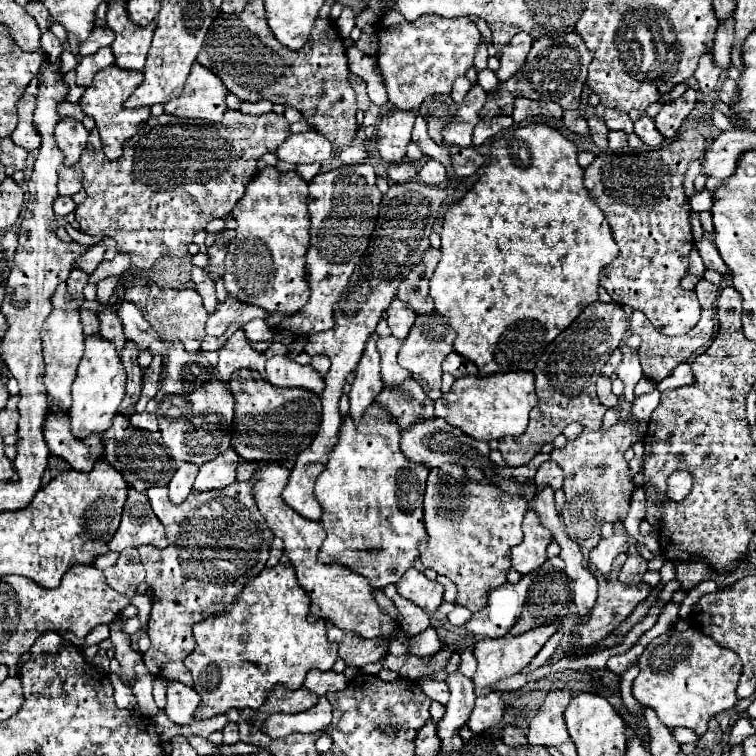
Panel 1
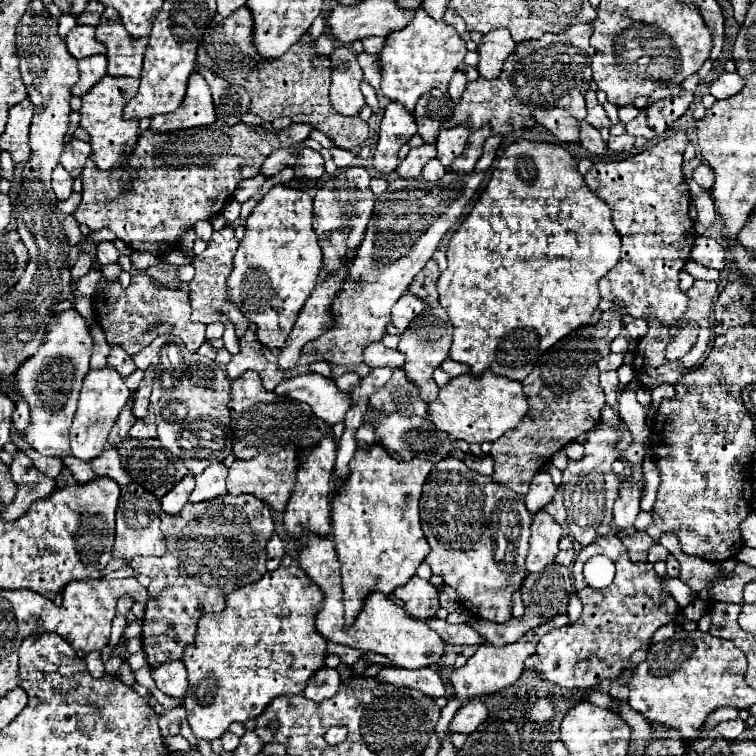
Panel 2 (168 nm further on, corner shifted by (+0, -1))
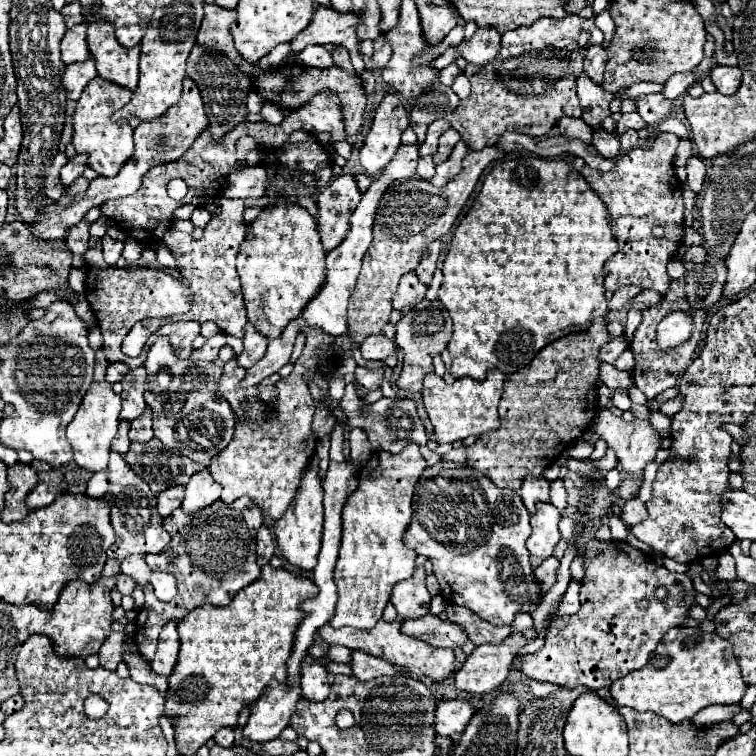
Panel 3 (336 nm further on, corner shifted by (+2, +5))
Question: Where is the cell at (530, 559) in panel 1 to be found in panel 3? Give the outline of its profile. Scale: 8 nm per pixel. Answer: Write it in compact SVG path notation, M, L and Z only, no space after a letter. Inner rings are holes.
M550 502L536 504L536 514L532 514L530 518L532 534L526 542L530 550L532 568L540 566L546 558L550 558L554 546L560 542L562 536L558 530L558 520L560 520L560 510L556 506L552 506Z

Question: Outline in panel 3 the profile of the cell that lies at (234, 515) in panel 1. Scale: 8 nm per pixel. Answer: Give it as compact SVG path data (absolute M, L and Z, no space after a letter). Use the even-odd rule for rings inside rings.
M240 498L232 506L218 500L194 516L188 516L178 508L164 520L164 530L172 536L170 546L158 556L146 556L146 562L154 572L168 572L176 576L178 596L170 602L160 602L154 596L152 586L144 586L146 602L136 618L134 642L146 660L154 654L158 634L168 618L184 618L204 604L226 606L238 590L260 576L260 566L256 564L256 532L262 522L264 516L250 498Z

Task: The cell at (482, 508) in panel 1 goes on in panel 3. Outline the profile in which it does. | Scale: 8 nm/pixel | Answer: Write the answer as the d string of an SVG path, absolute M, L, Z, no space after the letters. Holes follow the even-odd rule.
M432 466L426 468L416 482L412 498L412 520L404 532L404 544L432 562L432 572L440 584L440 596L446 602L464 606L494 626L512 624L514 616L520 612L532 614L532 610L542 600L542 590L536 582L534 568L528 562L528 536L530 514L518 492L498 488L474 468L462 466L460 470L450 470Z

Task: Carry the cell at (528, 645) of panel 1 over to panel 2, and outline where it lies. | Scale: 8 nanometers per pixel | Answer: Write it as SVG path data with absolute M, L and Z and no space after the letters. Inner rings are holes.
M558 614L558 616L554 616L554 620L550 620L550 622L542 624L542 626L536 626L536 628L532 628L530 632L526 632L526 634L524 634L518 642L514 642L514 644L508 644L508 646L502 646L502 648L498 648L498 646L494 646L494 644L480 644L478 650L474 652L474 656L470 656L468 662L466 662L462 668L458 668L458 670L454 670L454 672L450 674L450 682L452 682L452 686L454 686L454 690L456 690L456 698L448 702L448 706L446 706L448 712L442 710L442 714L440 714L440 720L438 720L438 724L436 724L438 740L444 738L444 732L448 730L448 724L450 724L450 720L454 718L454 714L456 714L456 710L458 710L456 702L460 702L460 706L462 706L464 700L478 698L478 696L486 696L486 694L494 694L494 692L498 692L498 690L502 690L502 688L514 684L514 682L520 678L520 674L524 672L524 662L526 662L526 658L534 654L534 648L538 646L538 640L540 640L542 636L546 636L548 632L552 632L552 630L556 630L556 628L562 628L562 626L566 626L566 624L568 624L568 616L566 616L566 614Z

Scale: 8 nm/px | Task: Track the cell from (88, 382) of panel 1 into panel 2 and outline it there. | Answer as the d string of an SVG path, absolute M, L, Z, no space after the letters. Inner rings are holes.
M110 366L100 370L90 370L82 382L82 392L78 398L78 410L70 428L70 448L72 454L80 460L92 460L98 456L108 440L110 428L114 420L118 418L120 410L124 408L126 400L130 396L130 390L124 384L124 378Z

